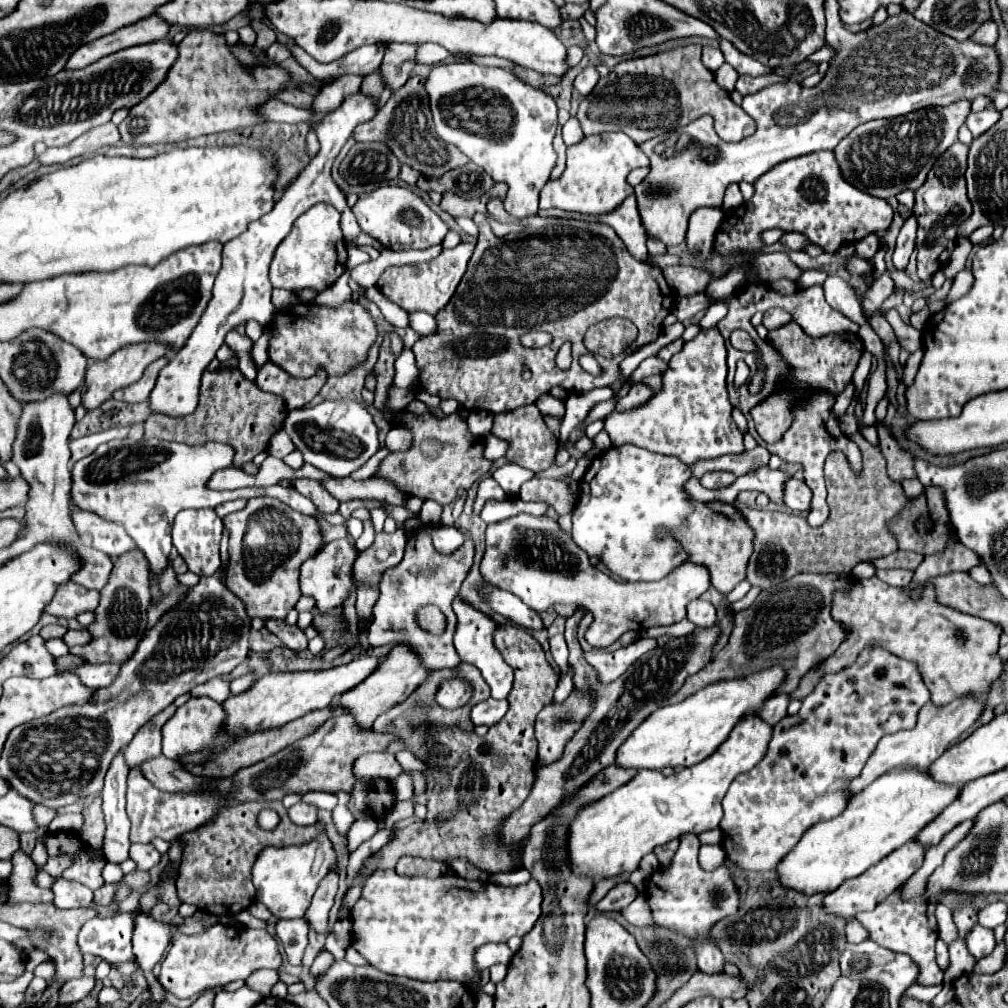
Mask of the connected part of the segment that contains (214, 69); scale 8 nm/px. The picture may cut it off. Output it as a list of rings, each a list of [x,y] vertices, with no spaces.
[[[191,30],[179,44],[179,56],[175,64],[171,66],[171,72],[167,72],[167,80],[147,96],[147,100],[141,100],[135,108],[129,110],[129,116],[119,124],[121,142],[131,144],[169,144],[169,142],[183,142],[189,138],[197,138],[201,134],[215,134],[223,130],[239,130],[245,126],[259,124],[261,120],[253,114],[253,108],[261,102],[273,98],[281,88],[285,88],[289,82],[289,74],[281,68],[267,66],[257,68],[253,72],[245,72],[237,60],[229,54],[225,40],[221,34],[207,32],[207,30]]]

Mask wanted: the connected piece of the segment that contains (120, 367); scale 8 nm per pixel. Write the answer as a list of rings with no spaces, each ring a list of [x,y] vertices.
[[[155,342],[153,344],[131,344],[127,348],[121,348],[119,352],[115,352],[113,356],[109,356],[103,362],[91,362],[87,368],[85,386],[81,388],[81,404],[85,406],[85,410],[99,408],[105,400],[109,400],[113,396],[115,390],[121,390],[121,388],[129,386],[131,382],[139,380],[139,376],[151,364],[151,360],[157,360],[167,354],[169,354],[169,348],[165,344],[155,344]]]

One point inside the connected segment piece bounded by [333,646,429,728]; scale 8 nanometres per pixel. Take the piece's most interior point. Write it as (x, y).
(401, 672)

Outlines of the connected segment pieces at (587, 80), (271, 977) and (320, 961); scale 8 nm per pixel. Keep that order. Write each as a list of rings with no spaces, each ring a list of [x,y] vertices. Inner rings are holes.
[[[587,66],[587,68],[585,68],[585,70],[575,78],[573,88],[575,88],[581,96],[587,96],[587,94],[595,88],[597,80],[599,80],[599,74],[597,74],[595,66]]]
[[[261,968],[259,972],[253,972],[245,984],[249,984],[253,990],[261,992],[263,996],[269,996],[269,990],[271,990],[271,986],[273,986],[277,980],[279,980],[277,970]]]
[[[327,954],[327,956],[317,956],[315,962],[313,962],[313,966],[309,968],[309,974],[311,974],[313,978],[319,978],[319,976],[323,976],[323,974],[333,966],[333,962],[335,962],[335,958],[333,958],[331,954]]]

